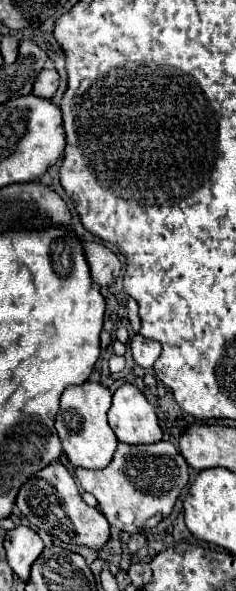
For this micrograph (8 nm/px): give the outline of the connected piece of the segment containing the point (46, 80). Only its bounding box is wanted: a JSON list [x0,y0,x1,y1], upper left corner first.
[33,69,59,99]

